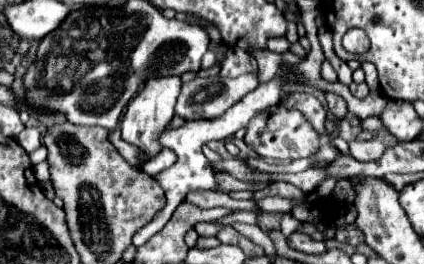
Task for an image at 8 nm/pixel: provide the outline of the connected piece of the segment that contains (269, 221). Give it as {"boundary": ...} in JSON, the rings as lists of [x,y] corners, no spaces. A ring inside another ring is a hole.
{"boundary":[[[262,213],[260,217],[260,227],[266,231],[266,229],[278,229],[280,227],[280,215],[278,213]]]}

